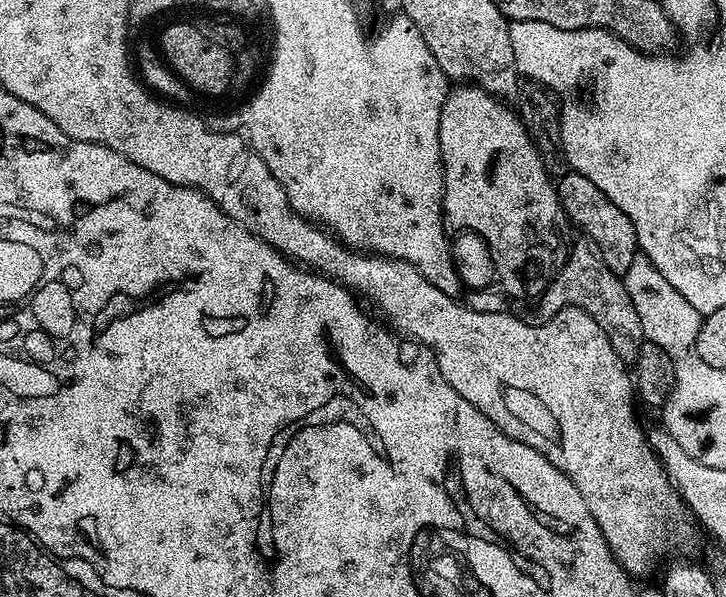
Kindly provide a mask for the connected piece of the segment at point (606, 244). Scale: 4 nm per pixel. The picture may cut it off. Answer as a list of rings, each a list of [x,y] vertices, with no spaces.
[[[570,170],[559,177],[556,193],[560,196],[560,205],[564,207],[564,215],[570,221],[571,227],[573,224],[580,234],[595,242],[606,266],[610,266],[610,270],[617,274],[630,270],[638,255],[636,231],[630,218],[626,218],[626,214],[622,214],[622,210],[618,210],[618,206],[614,206],[614,202],[610,202],[610,198],[606,198],[606,194],[602,194],[602,190],[594,186],[594,182],[590,182],[590,178],[577,172]]]

